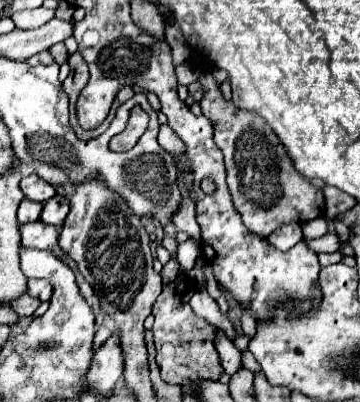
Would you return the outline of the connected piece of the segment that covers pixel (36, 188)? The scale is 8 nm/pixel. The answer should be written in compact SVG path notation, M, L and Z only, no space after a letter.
M29 175L21 179L21 191L25 195L25 199L37 201L37 203L45 203L47 199L51 199L55 195L53 185L49 185L47 181L43 181L37 175Z

